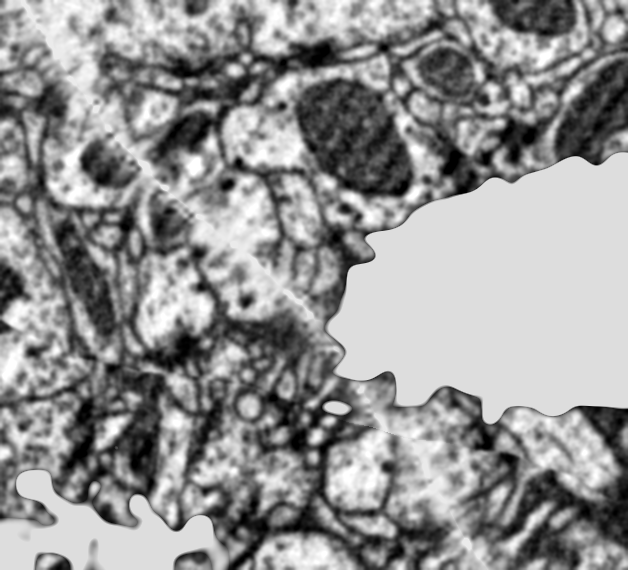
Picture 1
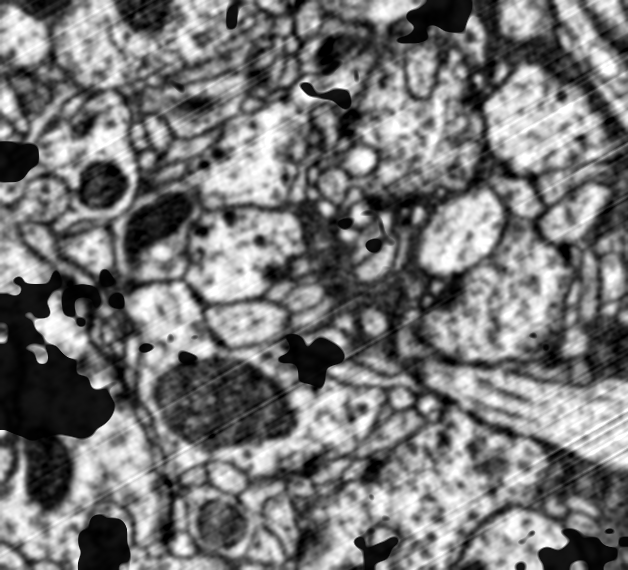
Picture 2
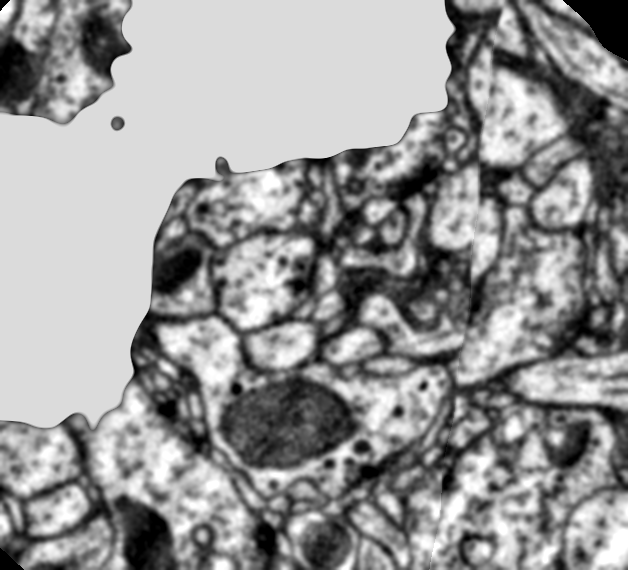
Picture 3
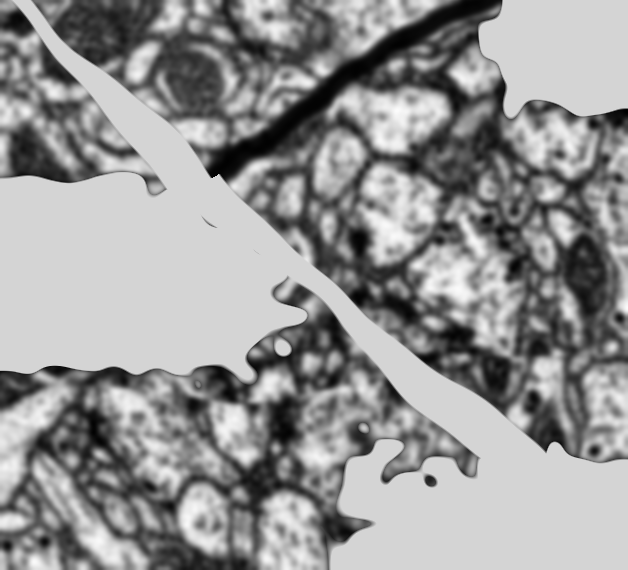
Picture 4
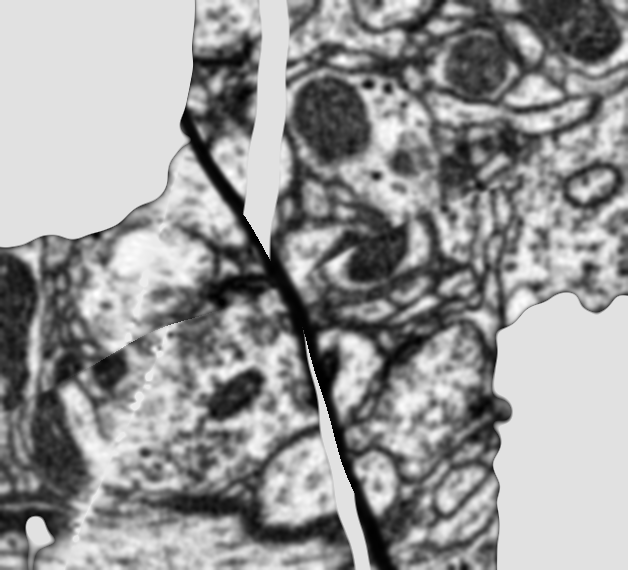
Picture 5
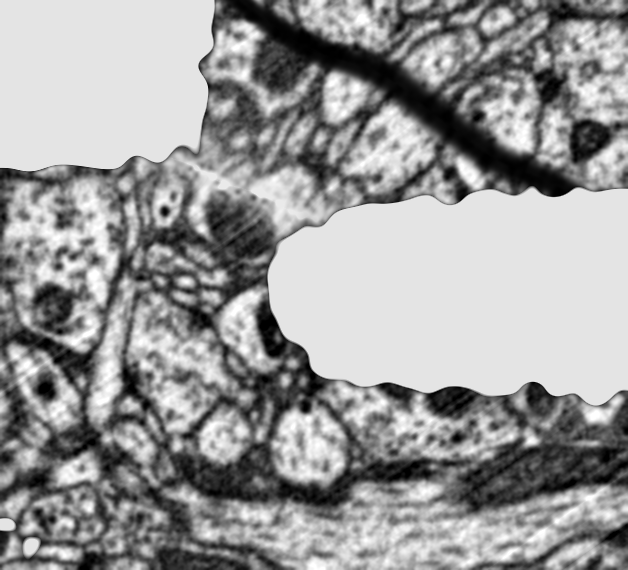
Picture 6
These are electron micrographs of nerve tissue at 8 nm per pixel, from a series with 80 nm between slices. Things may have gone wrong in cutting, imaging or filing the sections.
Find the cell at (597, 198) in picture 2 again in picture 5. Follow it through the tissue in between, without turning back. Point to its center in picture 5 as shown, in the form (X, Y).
(373, 481)

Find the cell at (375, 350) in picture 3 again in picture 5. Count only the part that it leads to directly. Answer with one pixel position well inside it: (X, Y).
(315, 201)

